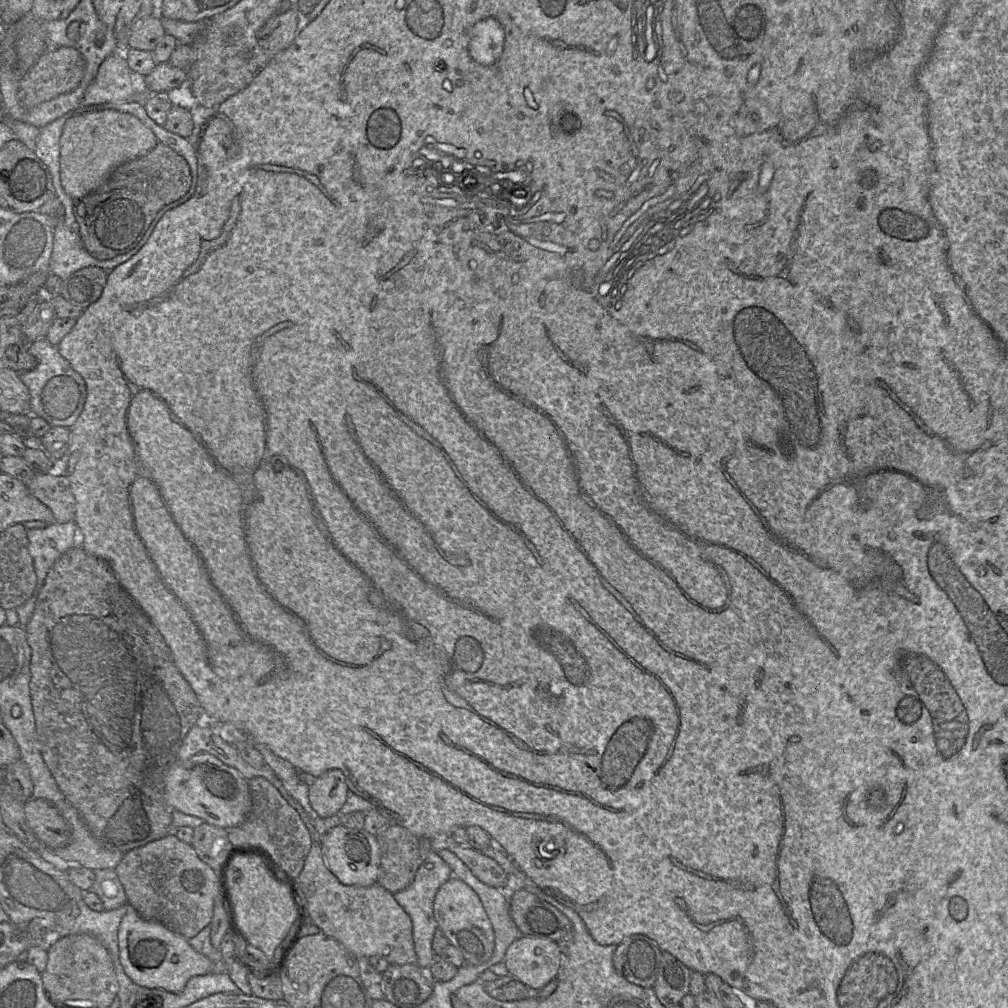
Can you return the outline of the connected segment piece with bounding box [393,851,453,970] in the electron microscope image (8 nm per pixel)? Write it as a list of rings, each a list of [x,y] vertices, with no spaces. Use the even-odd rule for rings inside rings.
[[[431,851],[419,866],[411,885],[408,888],[393,894],[397,903],[411,919],[412,938],[417,956],[417,964],[424,970],[427,970],[436,960],[432,950],[433,936],[438,928],[433,914],[434,897],[438,889],[452,876],[453,874],[449,865],[436,851]]]

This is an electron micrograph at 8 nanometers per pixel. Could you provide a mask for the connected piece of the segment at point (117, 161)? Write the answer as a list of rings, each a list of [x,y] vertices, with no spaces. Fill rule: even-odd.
[[[103,110],[71,117],[60,138],[61,184],[73,200],[82,199],[102,188],[118,166],[147,154],[158,143],[152,130],[128,113]]]

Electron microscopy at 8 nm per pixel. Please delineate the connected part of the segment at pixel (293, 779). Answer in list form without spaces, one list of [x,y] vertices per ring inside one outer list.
[[[254,743],[253,746],[261,753],[265,764],[274,771],[284,788],[303,807],[311,820],[314,821],[319,817],[309,801],[309,788],[315,777],[299,772],[287,760],[275,755],[265,744]]]

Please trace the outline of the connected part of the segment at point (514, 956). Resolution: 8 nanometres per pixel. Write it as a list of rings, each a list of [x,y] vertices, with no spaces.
[[[521,936],[507,948],[502,962],[508,975],[537,992],[557,977],[562,954],[553,940]]]

